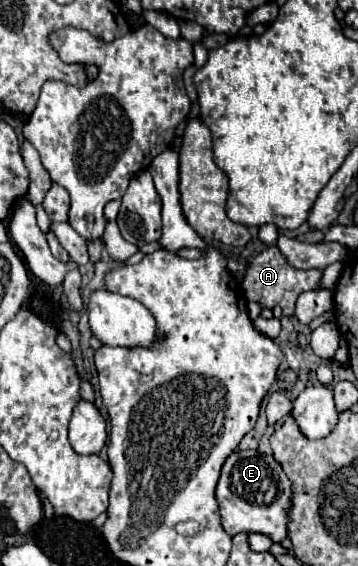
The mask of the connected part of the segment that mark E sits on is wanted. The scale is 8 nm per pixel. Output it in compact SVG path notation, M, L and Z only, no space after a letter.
M256 449L232 453L222 467L216 499L220 505L222 527L230 537L236 533L262 533L270 537L272 543L282 543L288 537L292 489L290 479L272 455L258 453Z

